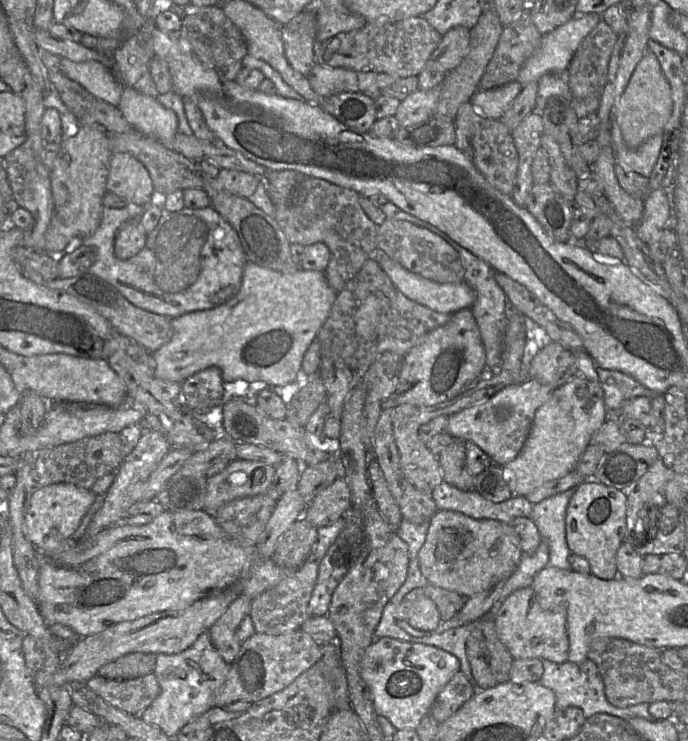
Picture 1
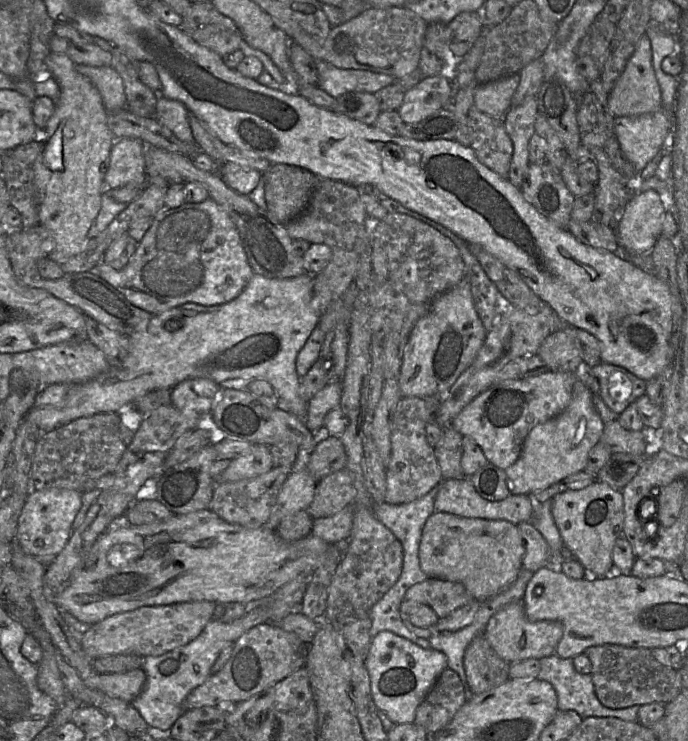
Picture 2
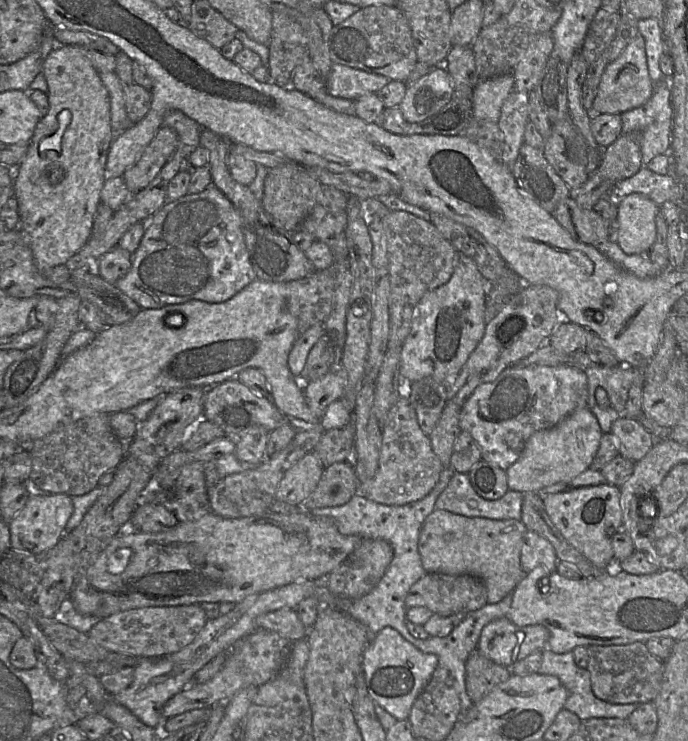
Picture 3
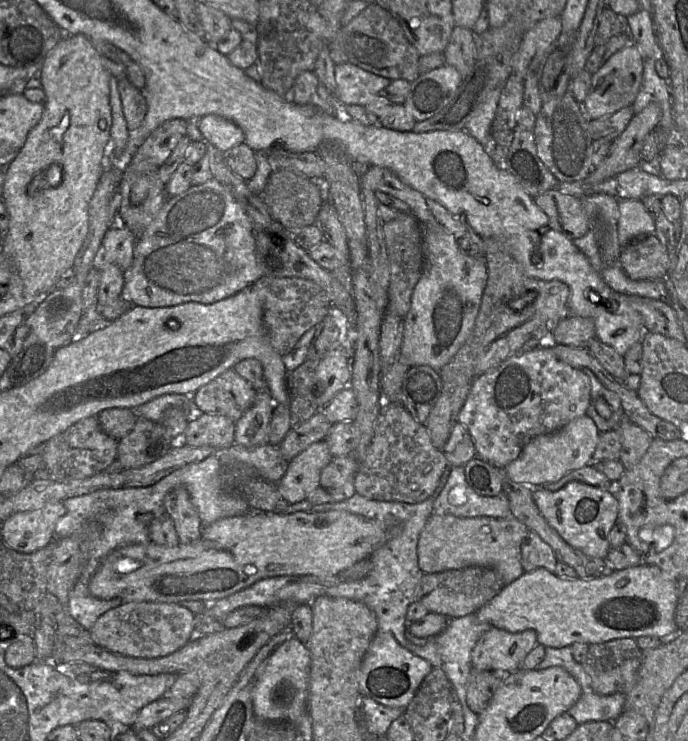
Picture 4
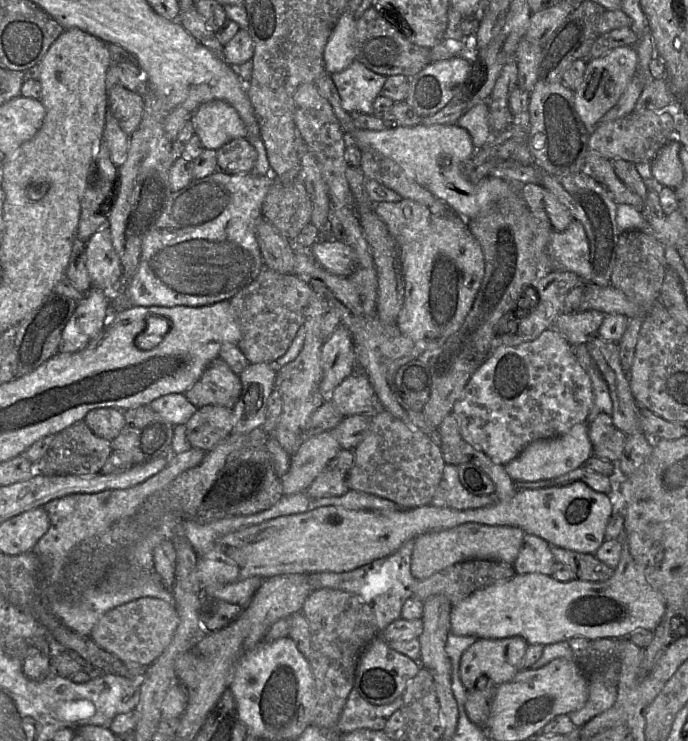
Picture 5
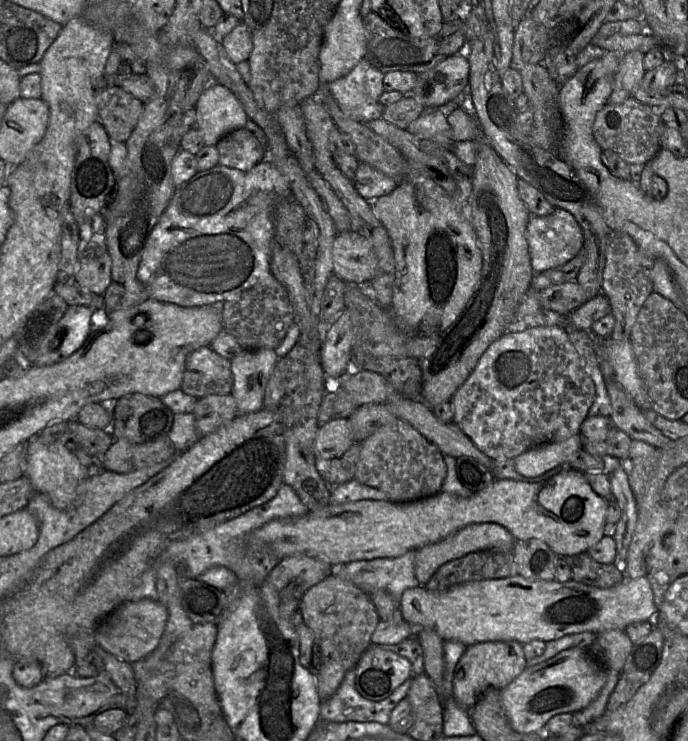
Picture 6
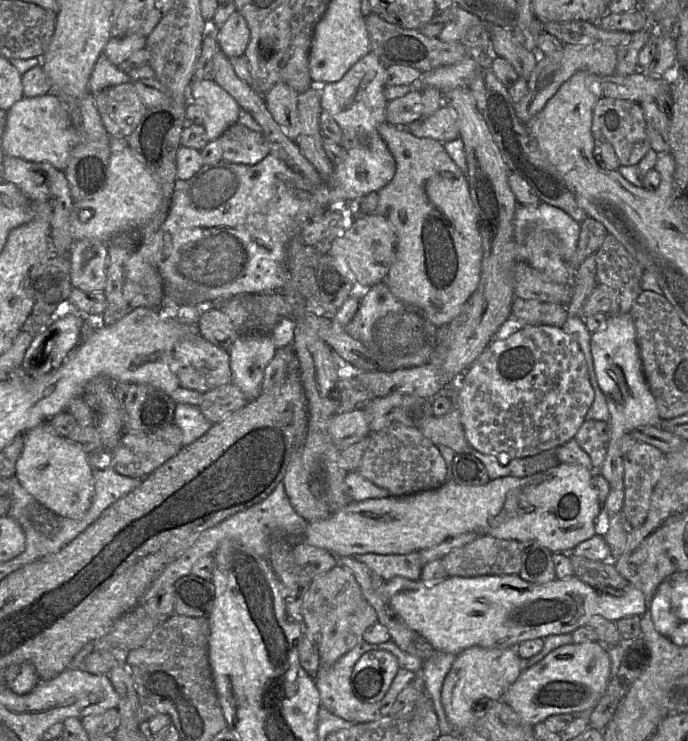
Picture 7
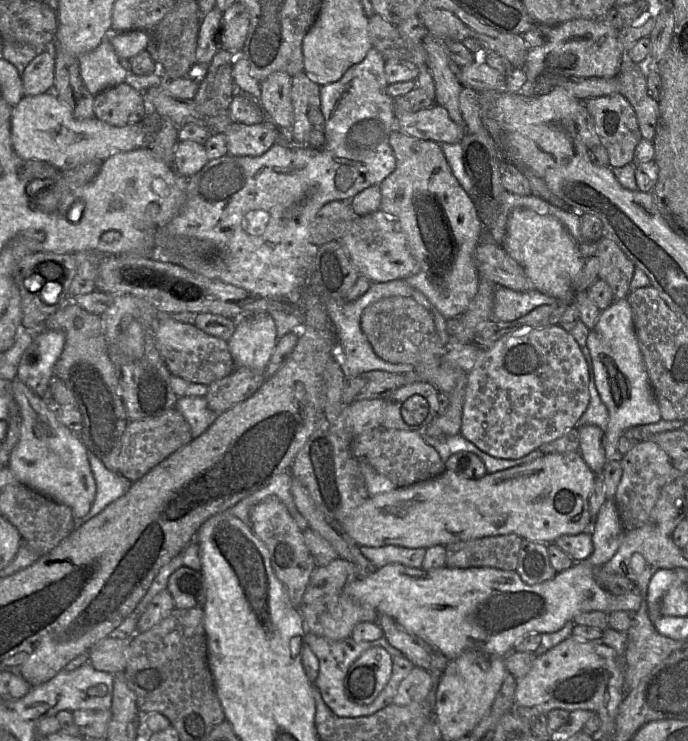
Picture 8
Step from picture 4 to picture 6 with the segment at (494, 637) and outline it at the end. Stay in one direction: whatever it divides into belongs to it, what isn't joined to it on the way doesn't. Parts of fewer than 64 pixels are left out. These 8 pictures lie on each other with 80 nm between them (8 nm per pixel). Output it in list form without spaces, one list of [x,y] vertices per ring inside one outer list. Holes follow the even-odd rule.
[[[486,641],[468,646],[453,674],[453,697],[470,710],[488,689],[502,690],[526,669],[523,644],[518,641]]]

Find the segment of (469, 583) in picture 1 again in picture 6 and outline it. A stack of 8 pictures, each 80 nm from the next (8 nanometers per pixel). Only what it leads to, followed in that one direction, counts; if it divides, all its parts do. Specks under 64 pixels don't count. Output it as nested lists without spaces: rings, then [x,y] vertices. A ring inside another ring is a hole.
[[[497,523],[469,524],[443,540],[426,544],[417,549],[415,557],[416,578],[420,584],[424,585],[443,564],[451,560],[482,550],[513,551],[516,542],[516,538],[506,528]]]

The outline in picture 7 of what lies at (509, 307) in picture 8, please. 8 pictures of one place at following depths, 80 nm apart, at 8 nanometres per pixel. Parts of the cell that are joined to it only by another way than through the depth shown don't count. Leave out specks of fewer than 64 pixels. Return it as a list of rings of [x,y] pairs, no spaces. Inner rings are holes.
[[[515,298],[511,318],[530,325],[552,324],[563,327],[569,318],[567,305]]]

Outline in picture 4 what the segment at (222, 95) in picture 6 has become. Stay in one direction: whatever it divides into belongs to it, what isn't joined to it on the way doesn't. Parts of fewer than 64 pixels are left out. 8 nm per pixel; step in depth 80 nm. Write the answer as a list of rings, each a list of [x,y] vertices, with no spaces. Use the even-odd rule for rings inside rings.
[[[218,115],[199,118],[197,126],[203,141],[224,152],[244,142],[244,133],[235,123]]]

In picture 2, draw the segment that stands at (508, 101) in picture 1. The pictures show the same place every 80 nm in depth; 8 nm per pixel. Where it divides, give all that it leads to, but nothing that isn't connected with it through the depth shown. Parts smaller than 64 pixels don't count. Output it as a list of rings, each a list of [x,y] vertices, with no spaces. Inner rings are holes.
[[[512,74],[479,84],[474,91],[476,108],[493,119],[503,119],[512,106],[512,98],[519,85],[519,80],[518,74]]]

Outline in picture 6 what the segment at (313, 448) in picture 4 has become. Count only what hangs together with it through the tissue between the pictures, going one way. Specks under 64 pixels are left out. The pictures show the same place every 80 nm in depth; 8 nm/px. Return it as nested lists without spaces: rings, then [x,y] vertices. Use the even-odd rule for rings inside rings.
[[[339,418],[319,426],[315,441],[316,460],[340,457],[354,444],[349,418]]]

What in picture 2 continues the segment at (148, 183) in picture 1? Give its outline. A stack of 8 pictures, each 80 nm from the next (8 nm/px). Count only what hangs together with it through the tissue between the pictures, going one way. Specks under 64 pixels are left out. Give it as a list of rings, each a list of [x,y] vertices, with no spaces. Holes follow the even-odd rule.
[[[134,138],[115,140],[105,175],[105,188],[116,189],[127,184],[144,187],[147,184],[143,141]]]

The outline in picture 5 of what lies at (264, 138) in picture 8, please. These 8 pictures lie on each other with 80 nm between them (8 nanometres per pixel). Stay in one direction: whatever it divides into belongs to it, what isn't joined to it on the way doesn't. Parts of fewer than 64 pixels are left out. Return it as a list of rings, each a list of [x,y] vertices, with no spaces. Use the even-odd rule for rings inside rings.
[[[247,137],[236,138],[217,150],[218,170],[227,174],[250,173],[257,160],[257,151]]]

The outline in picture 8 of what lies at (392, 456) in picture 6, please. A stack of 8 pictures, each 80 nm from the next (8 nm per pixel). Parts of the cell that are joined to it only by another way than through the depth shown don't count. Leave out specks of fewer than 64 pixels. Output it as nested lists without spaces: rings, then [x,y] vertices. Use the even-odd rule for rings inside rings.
[[[384,429],[378,443],[365,459],[378,473],[386,476],[399,488],[432,479],[446,470],[438,452],[418,431]]]

